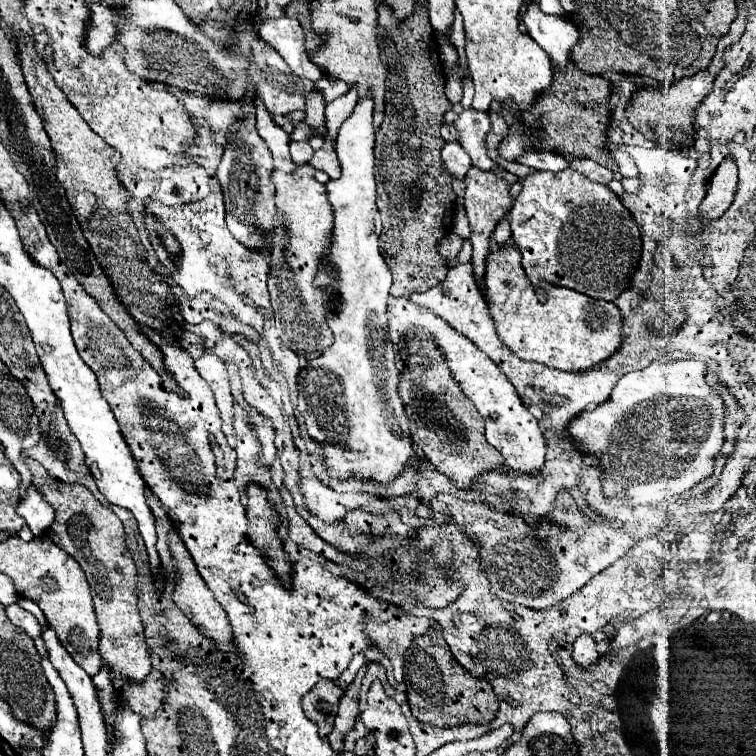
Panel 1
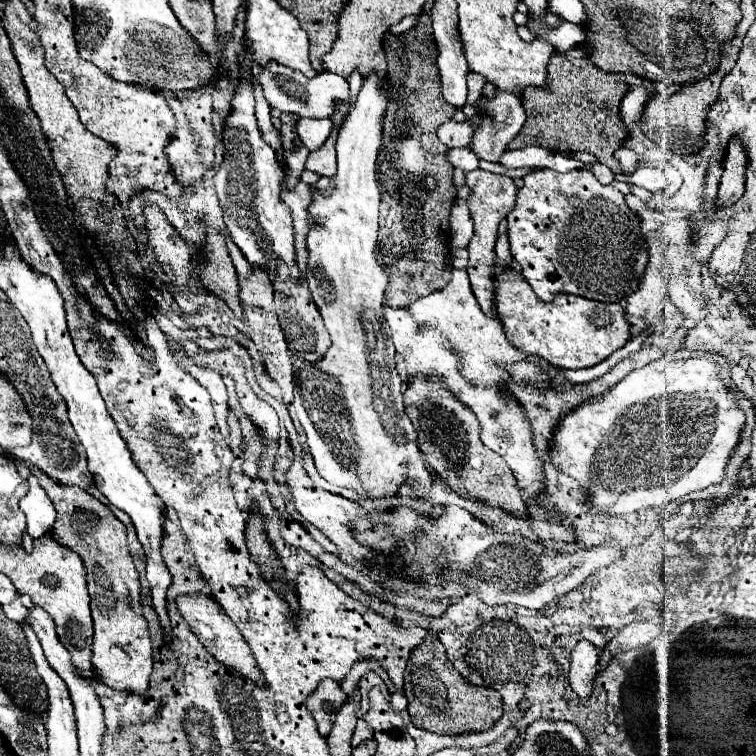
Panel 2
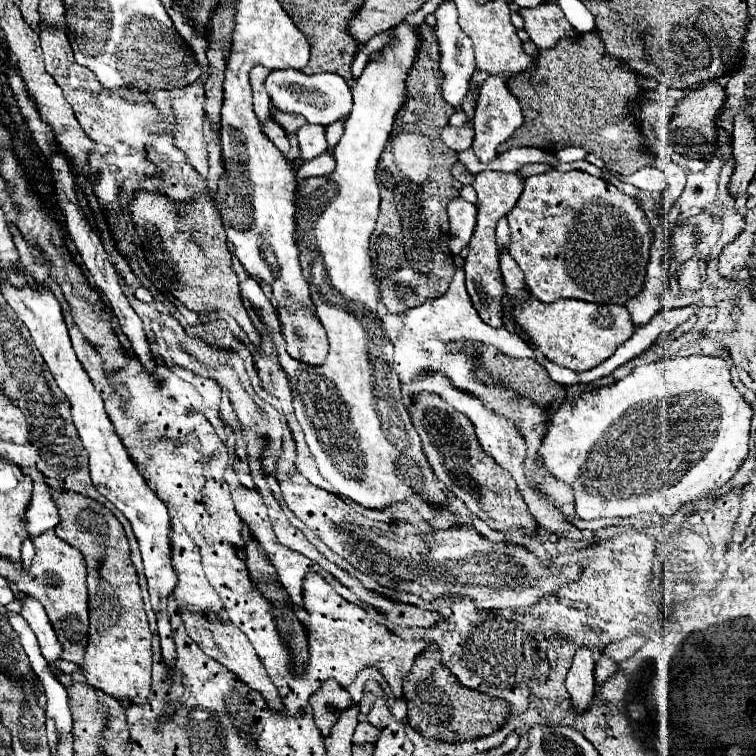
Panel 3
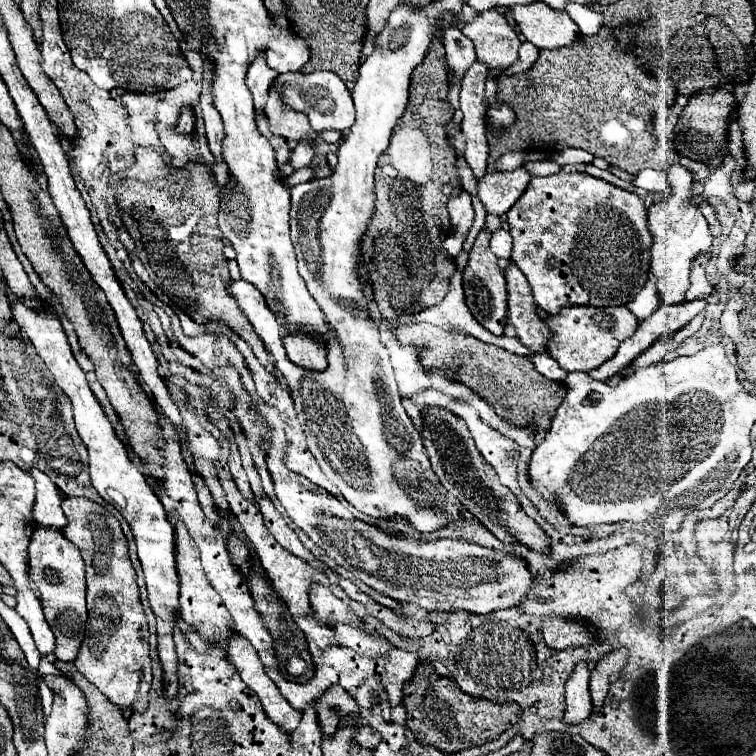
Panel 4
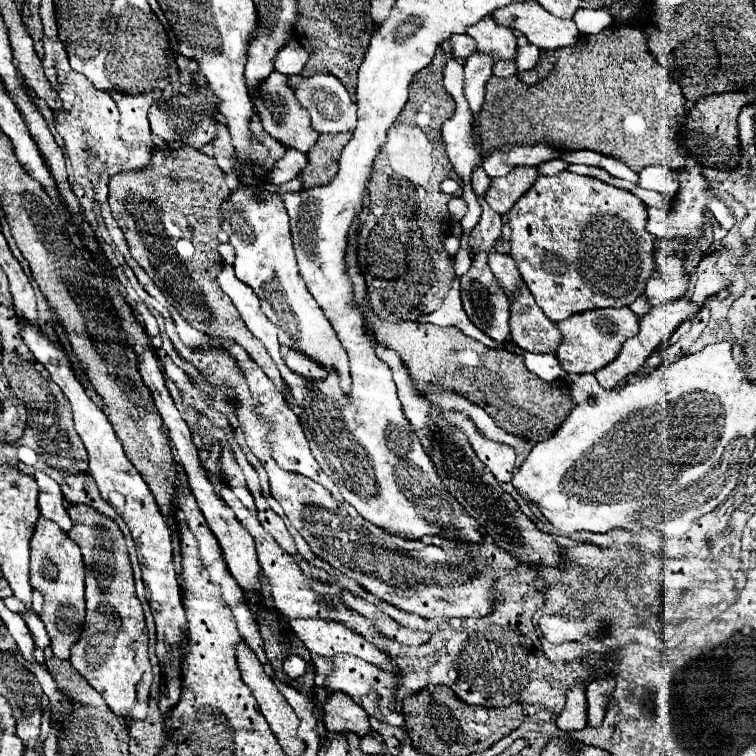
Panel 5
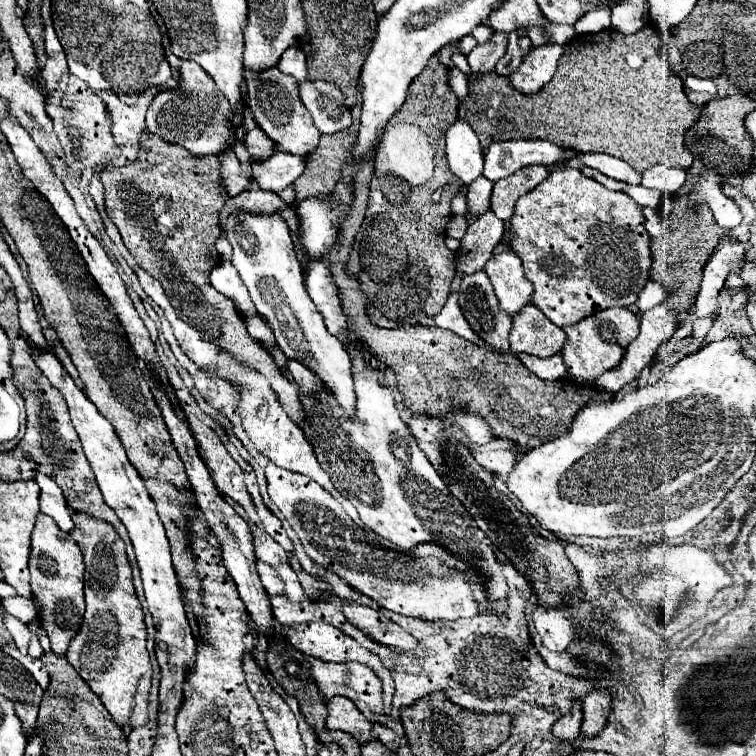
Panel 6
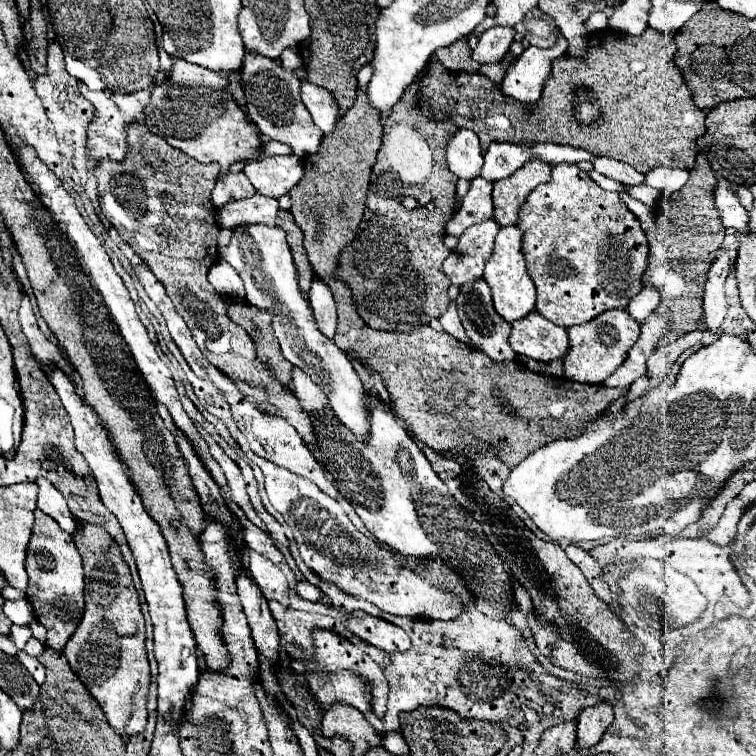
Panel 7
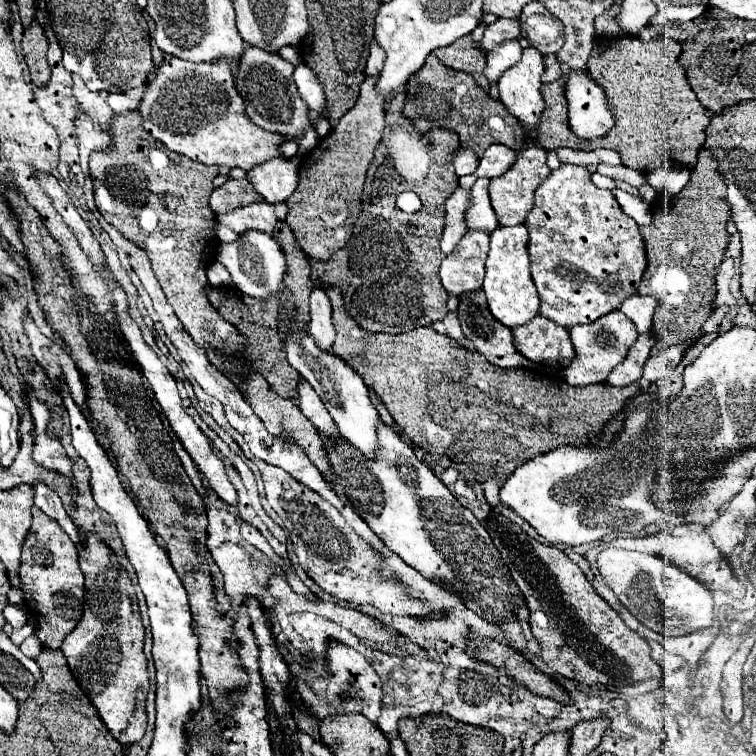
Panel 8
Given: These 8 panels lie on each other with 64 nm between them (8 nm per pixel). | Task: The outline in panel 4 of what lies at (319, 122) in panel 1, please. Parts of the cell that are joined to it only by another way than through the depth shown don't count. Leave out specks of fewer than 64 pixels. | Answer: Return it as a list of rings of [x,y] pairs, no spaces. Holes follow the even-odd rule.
[[[316,138],[308,140],[308,144],[298,144],[290,156],[290,164],[294,170],[308,166],[312,162],[312,156],[316,154]]]

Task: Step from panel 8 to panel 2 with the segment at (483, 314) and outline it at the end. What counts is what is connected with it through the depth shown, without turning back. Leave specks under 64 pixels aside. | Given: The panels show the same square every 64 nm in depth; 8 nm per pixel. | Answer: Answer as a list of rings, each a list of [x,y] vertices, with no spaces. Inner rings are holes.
[[[476,168],[472,172],[466,172],[466,186],[470,188],[470,196],[466,198],[466,202],[468,202],[468,208],[470,208],[472,222],[474,222],[474,236],[472,236],[470,244],[468,244],[470,260],[468,260],[468,268],[466,270],[468,270],[468,276],[470,276],[472,290],[476,292],[476,300],[480,302],[482,310],[488,316],[496,316],[496,312],[494,312],[494,284],[492,284],[492,278],[494,278],[494,272],[498,268],[494,268],[494,264],[496,264],[494,242],[496,242],[496,236],[498,236],[498,224],[514,208],[518,190],[516,190],[512,178],[494,176],[494,174],[484,172],[480,168]]]

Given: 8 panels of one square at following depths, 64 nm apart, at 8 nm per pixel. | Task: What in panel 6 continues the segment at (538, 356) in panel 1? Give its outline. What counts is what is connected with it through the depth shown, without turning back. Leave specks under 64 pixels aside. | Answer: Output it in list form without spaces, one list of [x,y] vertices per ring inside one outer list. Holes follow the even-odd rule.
[[[606,308],[592,316],[586,316],[586,320],[568,324],[562,330],[568,338],[560,354],[570,376],[578,380],[596,380],[602,372],[614,368],[622,360],[628,342],[638,336],[638,316],[628,308]]]

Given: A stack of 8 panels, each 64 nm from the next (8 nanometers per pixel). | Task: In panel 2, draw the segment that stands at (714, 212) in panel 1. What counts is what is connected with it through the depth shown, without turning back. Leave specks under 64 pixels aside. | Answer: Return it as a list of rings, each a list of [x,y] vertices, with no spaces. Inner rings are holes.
[[[730,140],[724,156],[724,172],[714,200],[716,208],[728,208],[738,200],[738,194],[744,194],[744,166],[746,152],[740,146],[740,140]]]

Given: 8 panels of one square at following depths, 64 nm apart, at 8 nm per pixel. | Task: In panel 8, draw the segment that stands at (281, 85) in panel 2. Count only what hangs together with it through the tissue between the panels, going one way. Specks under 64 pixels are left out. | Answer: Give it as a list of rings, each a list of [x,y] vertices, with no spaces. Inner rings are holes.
[[[302,63],[297,66],[293,73],[293,78],[298,84],[298,92],[302,96],[302,100],[308,104],[310,110],[314,110],[318,114],[318,134],[324,138],[332,126],[328,120],[328,104],[326,104],[326,96],[322,86],[316,82],[316,74],[306,64]]]

